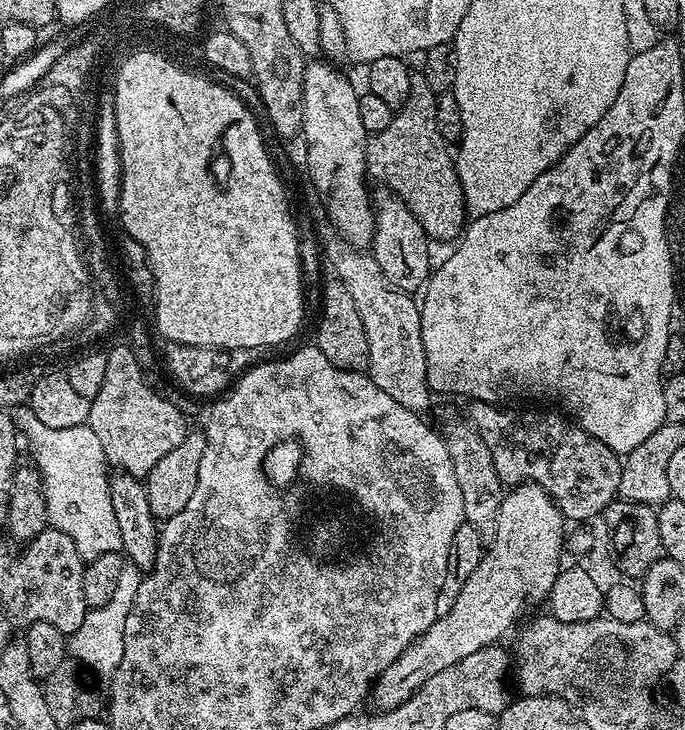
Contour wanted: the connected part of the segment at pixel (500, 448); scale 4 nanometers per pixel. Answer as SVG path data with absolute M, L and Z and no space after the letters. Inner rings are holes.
M495 404L471 405L473 408L466 412L467 419L486 442L486 450L494 460L494 470L501 485L515 486L517 484L537 484L558 506L565 521L592 520L603 513L604 507L611 500L617 499L622 478L622 460L618 453L598 442L590 434L586 434L567 415L556 412L503 412L503 407Z

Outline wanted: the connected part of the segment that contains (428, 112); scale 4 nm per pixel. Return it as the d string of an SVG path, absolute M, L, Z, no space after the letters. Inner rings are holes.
M413 71L409 78L406 102L402 102L402 106L393 111L390 126L386 126L386 130L381 132L371 133L365 139L364 163L367 175L371 179L373 176L374 179L380 180L376 182L390 189L398 198L402 198L402 202L410 210L410 214L414 214L414 218L418 218L418 222L424 233L428 235L429 241L452 239L455 241L466 227L464 195L456 173L453 153L438 130L438 122L436 121L437 95L438 93L426 82L423 71Z

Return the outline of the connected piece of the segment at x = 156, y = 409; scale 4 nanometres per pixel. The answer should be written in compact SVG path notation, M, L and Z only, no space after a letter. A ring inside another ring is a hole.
M120 342L107 349L106 382L92 399L88 427L98 434L104 458L113 469L129 472L132 476L147 477L161 458L166 458L178 442L188 437L190 425L184 421L184 412L175 408L159 391L155 392L146 381L127 343Z

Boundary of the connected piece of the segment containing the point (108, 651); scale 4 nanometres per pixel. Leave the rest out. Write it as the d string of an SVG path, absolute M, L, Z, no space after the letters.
M125 562L122 566L122 574L118 578L118 587L111 595L110 602L106 602L106 606L89 608L86 618L82 618L82 626L78 626L78 630L74 630L67 637L71 659L84 666L89 664L98 675L104 678L111 677L118 662L122 662L126 618L130 618L130 606L134 606L134 598L138 594L141 579L142 570L131 562Z

